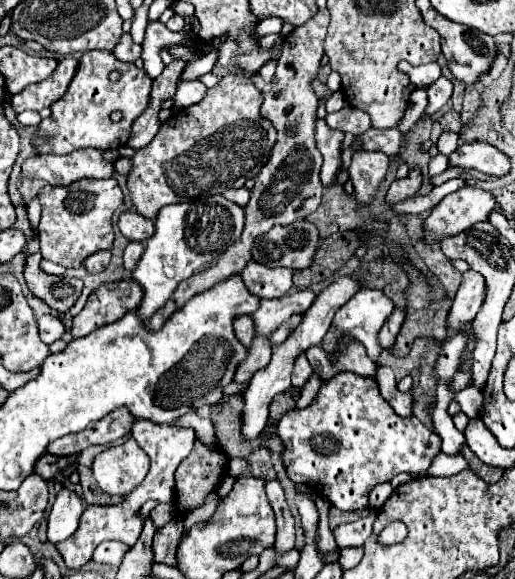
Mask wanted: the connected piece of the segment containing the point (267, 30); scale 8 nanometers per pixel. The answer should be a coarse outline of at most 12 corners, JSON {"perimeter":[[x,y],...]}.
{"perimeter":[[266,18],[256,26],[256,36],[280,32],[282,18]]}

